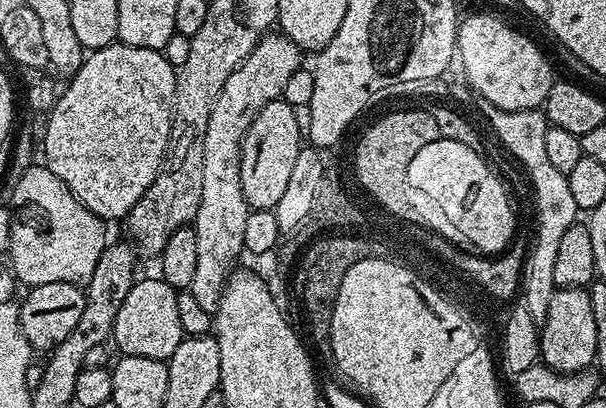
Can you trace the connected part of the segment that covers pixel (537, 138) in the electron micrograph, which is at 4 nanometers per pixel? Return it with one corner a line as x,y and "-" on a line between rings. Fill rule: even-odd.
487,106
487,118
491,121
489,130
496,134
504,149
510,152
526,173
531,184
531,194
535,198
535,243
530,243
527,257
523,259
523,281
521,283
521,305
533,320
540,324
547,318
549,300
553,300
557,289
553,280
557,251
561,236
569,227
576,225
580,210
573,201
573,192
565,174
557,172
557,167
549,160
545,149
545,132
549,125
547,115
537,110
499,110

